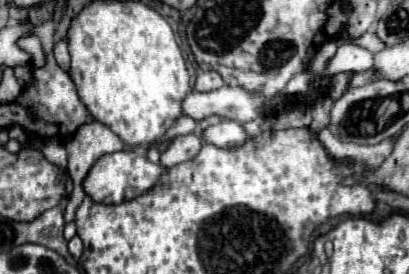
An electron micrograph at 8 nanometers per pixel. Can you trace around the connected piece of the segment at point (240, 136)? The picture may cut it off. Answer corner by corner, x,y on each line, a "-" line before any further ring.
222,119
220,123
210,125
202,131
202,141
216,147
232,149
232,147
242,145
242,141
246,141
246,133
238,121

